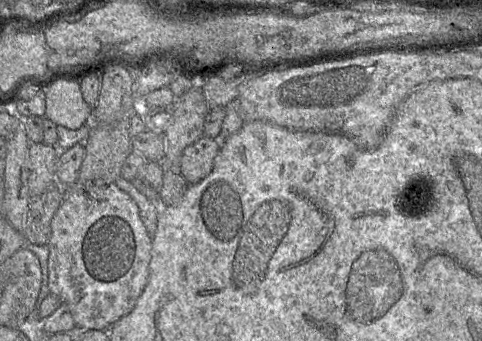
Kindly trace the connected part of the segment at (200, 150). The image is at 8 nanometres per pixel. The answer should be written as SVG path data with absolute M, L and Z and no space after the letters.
M203 135L184 149L180 160L180 174L189 185L200 182L210 174L220 142L219 139Z

